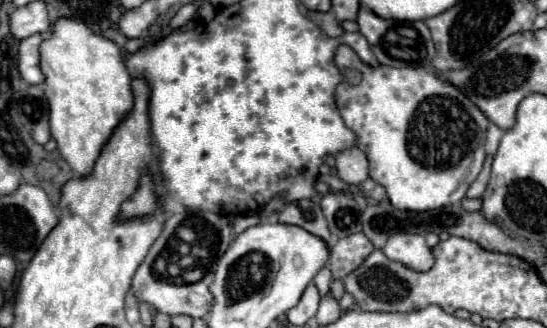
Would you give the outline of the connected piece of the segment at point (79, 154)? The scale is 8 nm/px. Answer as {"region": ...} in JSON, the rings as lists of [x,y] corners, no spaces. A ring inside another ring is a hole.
{"region":[[[63,16],[55,20],[51,34],[43,38],[39,52],[41,70],[45,74],[41,88],[49,102],[51,136],[57,140],[57,150],[67,164],[79,172],[79,176],[87,176],[113,128],[133,108],[131,76],[117,44],[91,32],[83,20]]]}

